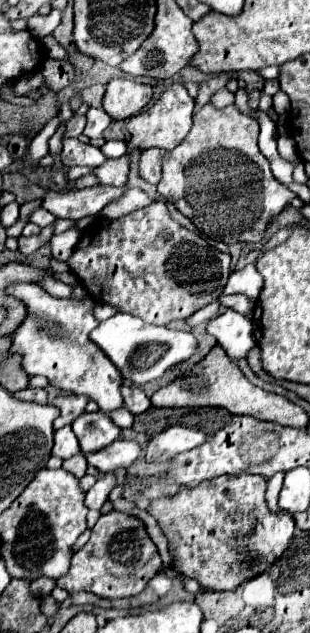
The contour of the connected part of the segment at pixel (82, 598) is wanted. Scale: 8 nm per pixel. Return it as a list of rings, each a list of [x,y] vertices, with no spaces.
[[[82,591],[82,593],[70,593],[70,601],[72,601],[72,605],[86,605],[86,603],[94,603],[94,605],[100,605],[100,597],[96,597],[96,595],[92,595],[92,593],[86,593],[86,591]]]

